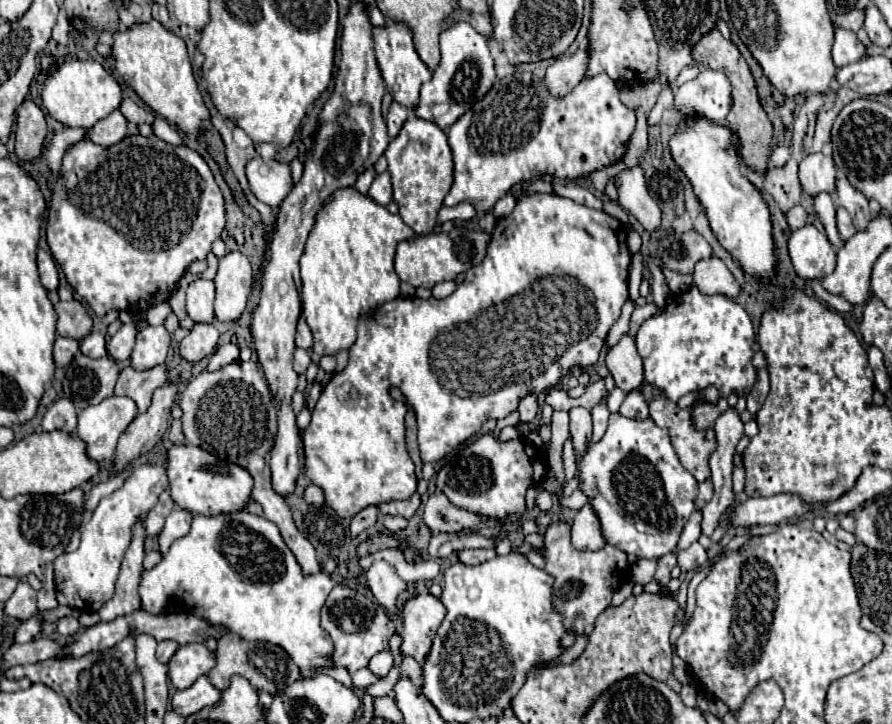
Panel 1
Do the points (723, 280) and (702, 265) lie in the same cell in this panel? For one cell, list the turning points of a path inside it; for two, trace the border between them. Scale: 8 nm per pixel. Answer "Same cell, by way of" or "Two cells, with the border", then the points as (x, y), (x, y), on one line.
Same cell, by way of (712, 272)

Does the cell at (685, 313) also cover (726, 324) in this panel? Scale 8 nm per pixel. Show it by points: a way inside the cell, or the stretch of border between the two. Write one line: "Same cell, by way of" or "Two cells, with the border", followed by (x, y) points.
Same cell, by way of (726, 334), (728, 325)

